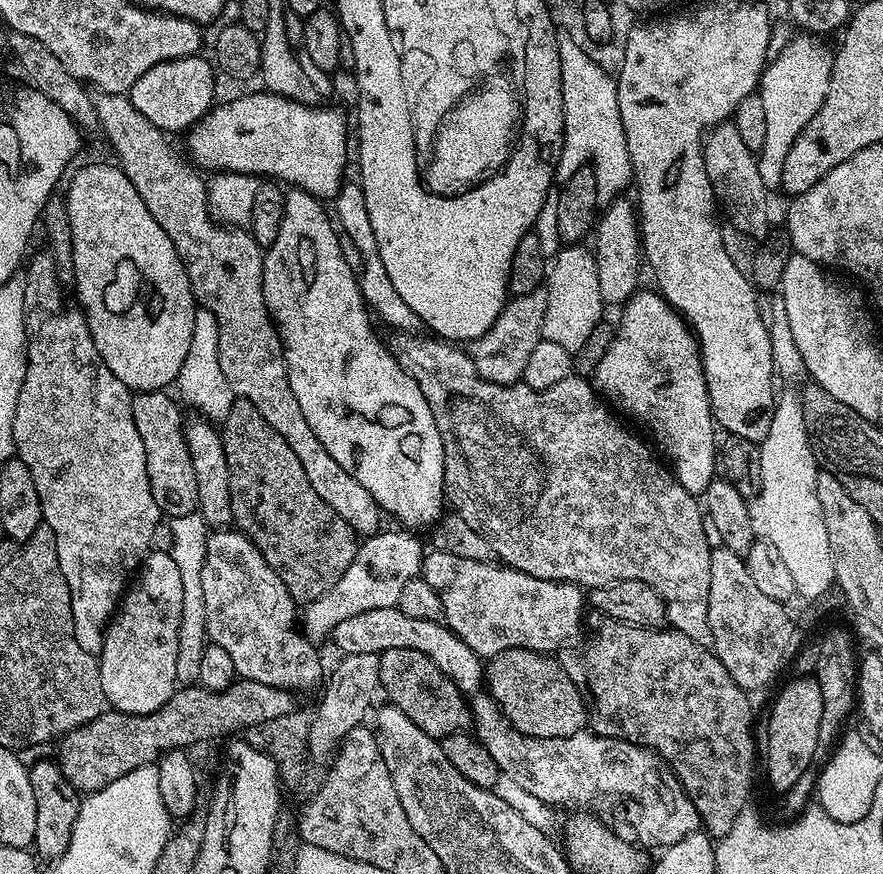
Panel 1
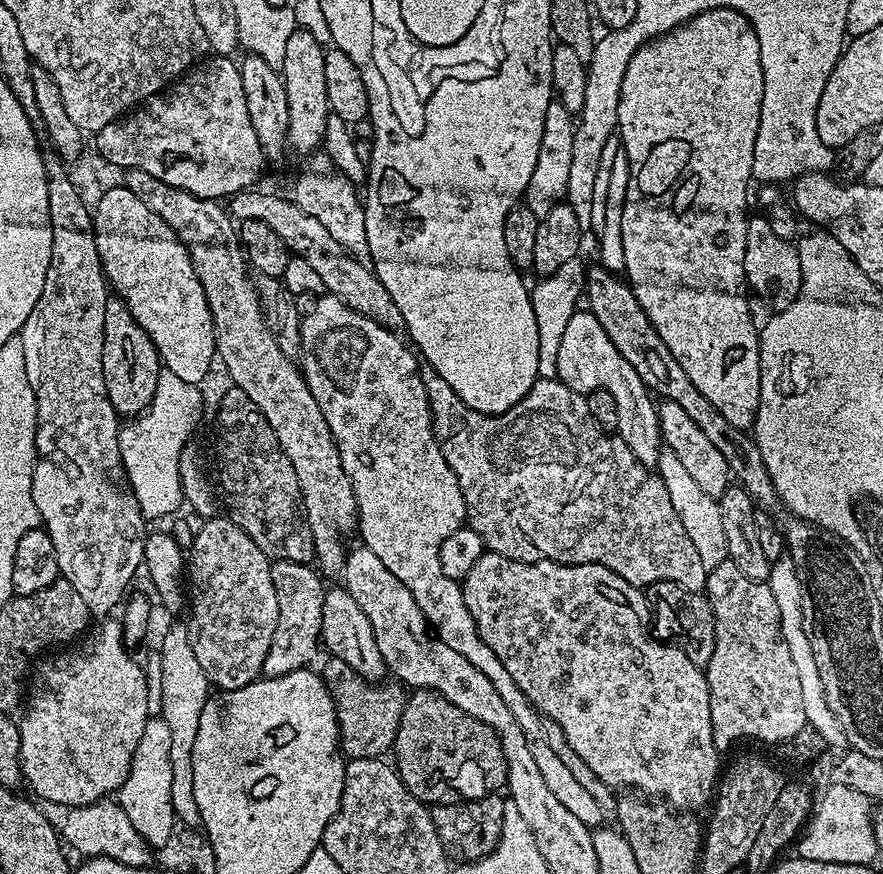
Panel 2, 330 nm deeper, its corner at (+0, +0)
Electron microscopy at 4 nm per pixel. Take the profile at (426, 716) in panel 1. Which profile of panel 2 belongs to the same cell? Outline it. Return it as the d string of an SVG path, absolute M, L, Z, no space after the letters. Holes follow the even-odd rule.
M429 688L407 693L395 752L396 773L412 797L425 806L477 800L499 793L508 782L507 760L495 730Z

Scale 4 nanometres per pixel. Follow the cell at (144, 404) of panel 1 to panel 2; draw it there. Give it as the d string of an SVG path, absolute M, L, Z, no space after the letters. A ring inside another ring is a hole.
M109 298L102 338L102 378L117 417L135 418L148 410L156 393L160 371L160 355L154 342L150 342L146 330L134 322L134 314L130 314L123 300Z

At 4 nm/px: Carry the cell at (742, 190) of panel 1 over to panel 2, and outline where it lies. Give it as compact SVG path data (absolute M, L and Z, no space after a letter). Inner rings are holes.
M749 215L744 251L744 279L753 292L773 313L786 310L798 298L802 286L802 266L793 241L783 241L774 234L768 216Z

